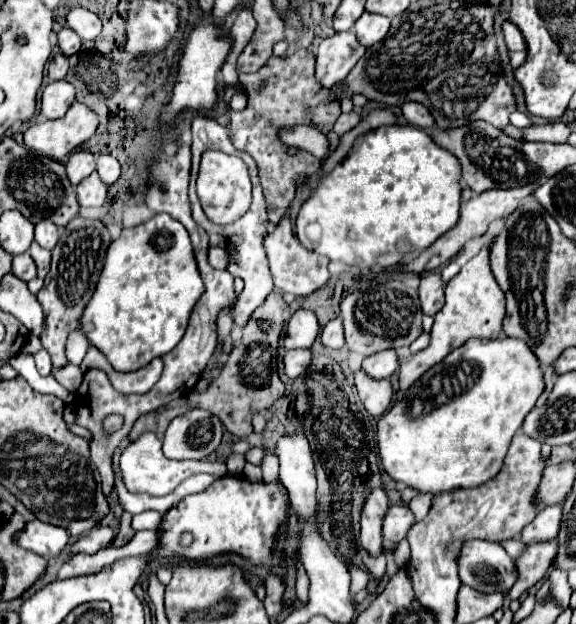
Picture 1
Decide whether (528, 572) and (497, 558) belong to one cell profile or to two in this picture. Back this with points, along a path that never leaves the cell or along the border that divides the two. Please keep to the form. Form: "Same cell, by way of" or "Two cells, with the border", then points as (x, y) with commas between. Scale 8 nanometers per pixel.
Two cells, with the border (508, 594), (509, 590), (512, 588), (512, 585), (515, 585), (517, 577), (514, 559)

